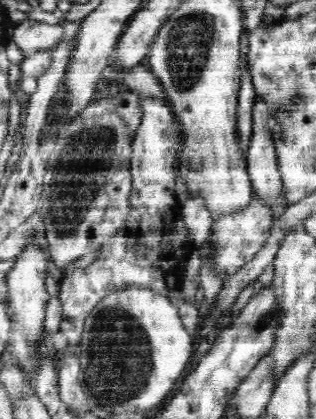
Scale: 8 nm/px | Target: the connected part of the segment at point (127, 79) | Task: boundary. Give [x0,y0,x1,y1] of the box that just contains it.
[122,63,172,110]

